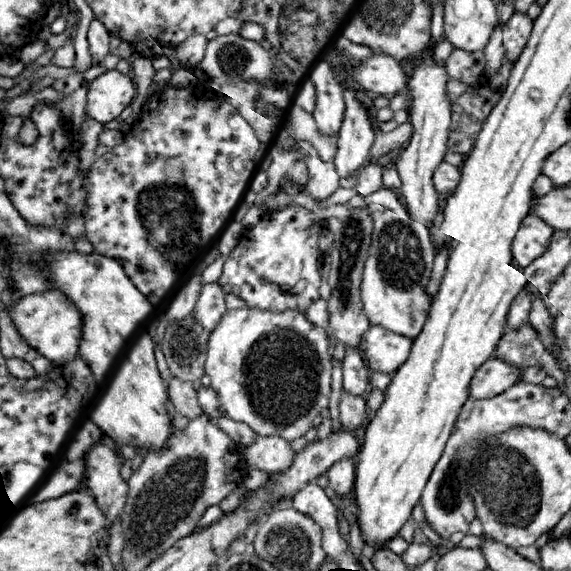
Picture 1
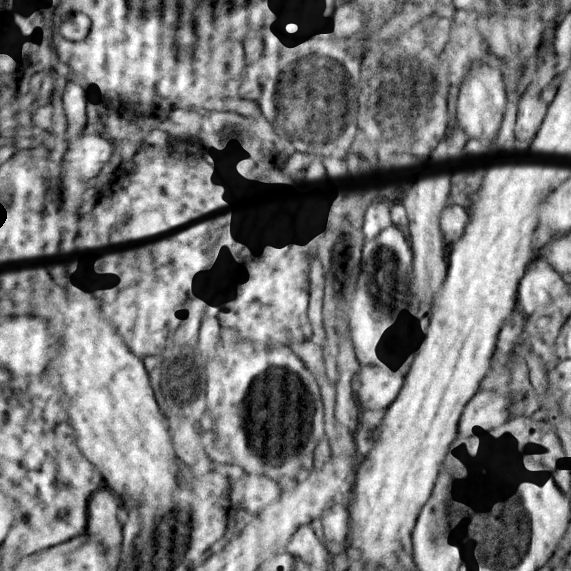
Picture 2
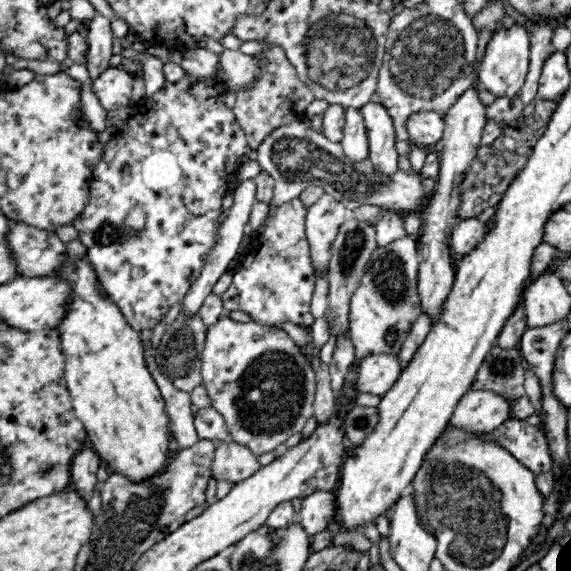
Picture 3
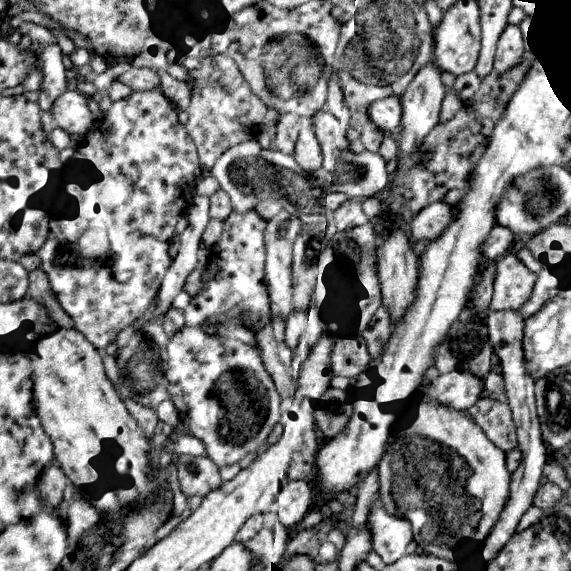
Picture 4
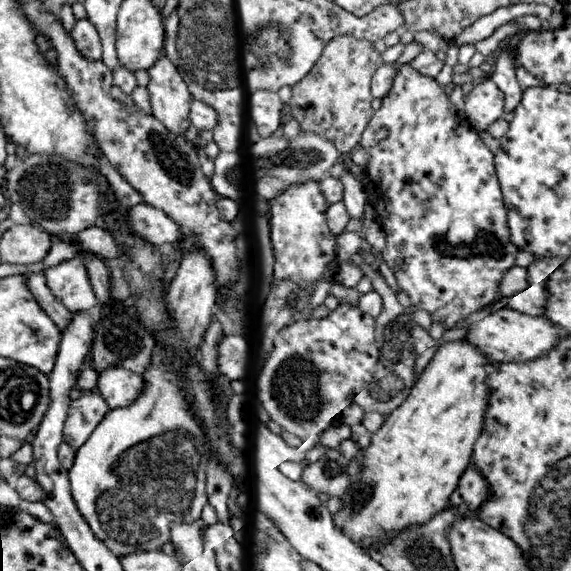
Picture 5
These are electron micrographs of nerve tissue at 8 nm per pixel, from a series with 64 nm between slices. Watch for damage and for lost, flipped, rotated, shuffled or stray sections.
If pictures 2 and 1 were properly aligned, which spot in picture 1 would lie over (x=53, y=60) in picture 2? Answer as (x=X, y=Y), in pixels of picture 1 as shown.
(x=77, y=0)

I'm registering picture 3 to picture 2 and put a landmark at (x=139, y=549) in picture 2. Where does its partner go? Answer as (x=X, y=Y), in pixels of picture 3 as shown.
(x=116, y=510)

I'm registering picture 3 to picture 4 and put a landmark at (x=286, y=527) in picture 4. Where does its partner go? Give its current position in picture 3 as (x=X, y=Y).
(x=312, y=538)

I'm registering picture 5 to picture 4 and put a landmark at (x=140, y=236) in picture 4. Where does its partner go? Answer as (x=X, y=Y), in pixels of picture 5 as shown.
(x=412, y=224)

